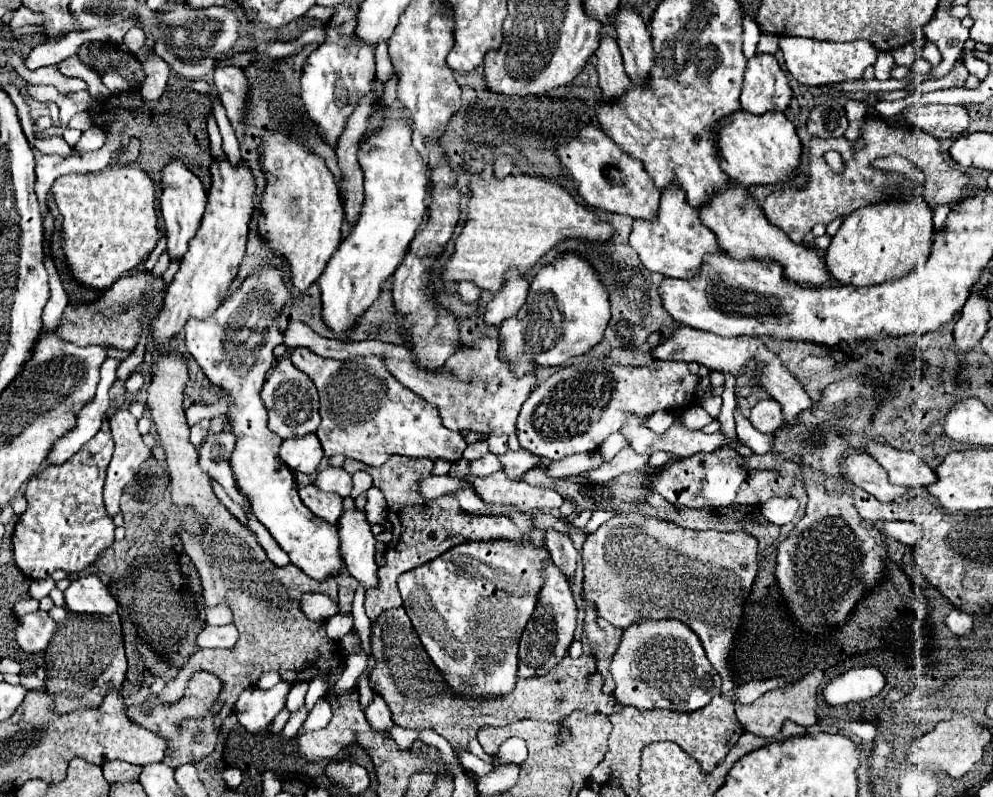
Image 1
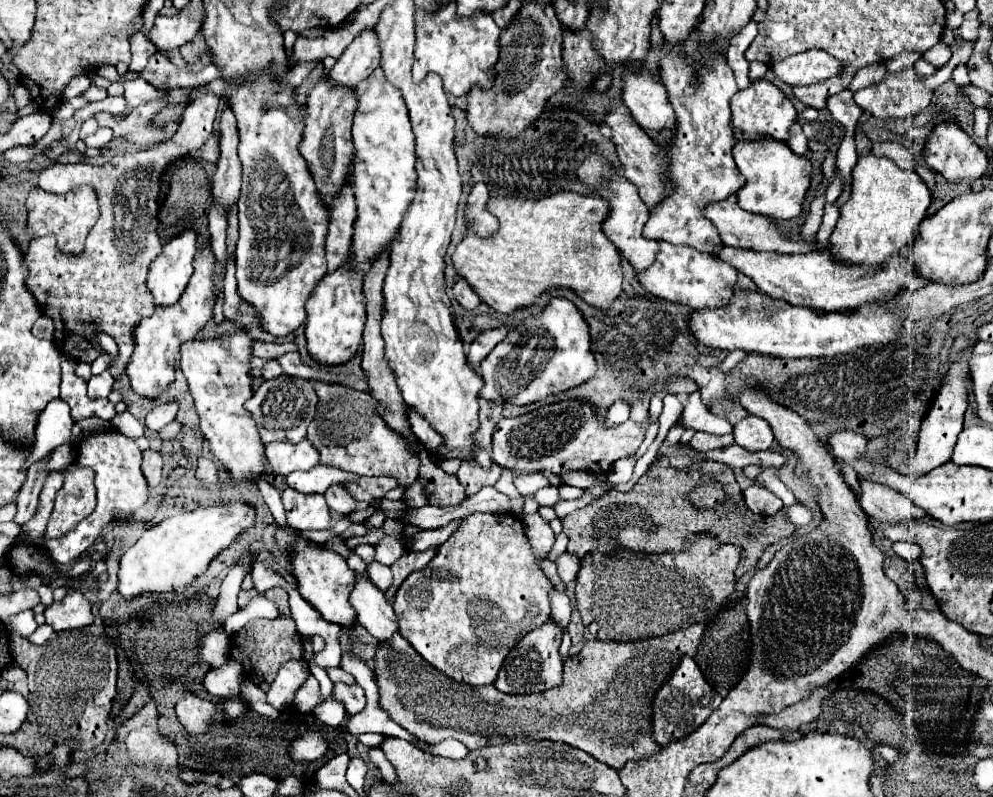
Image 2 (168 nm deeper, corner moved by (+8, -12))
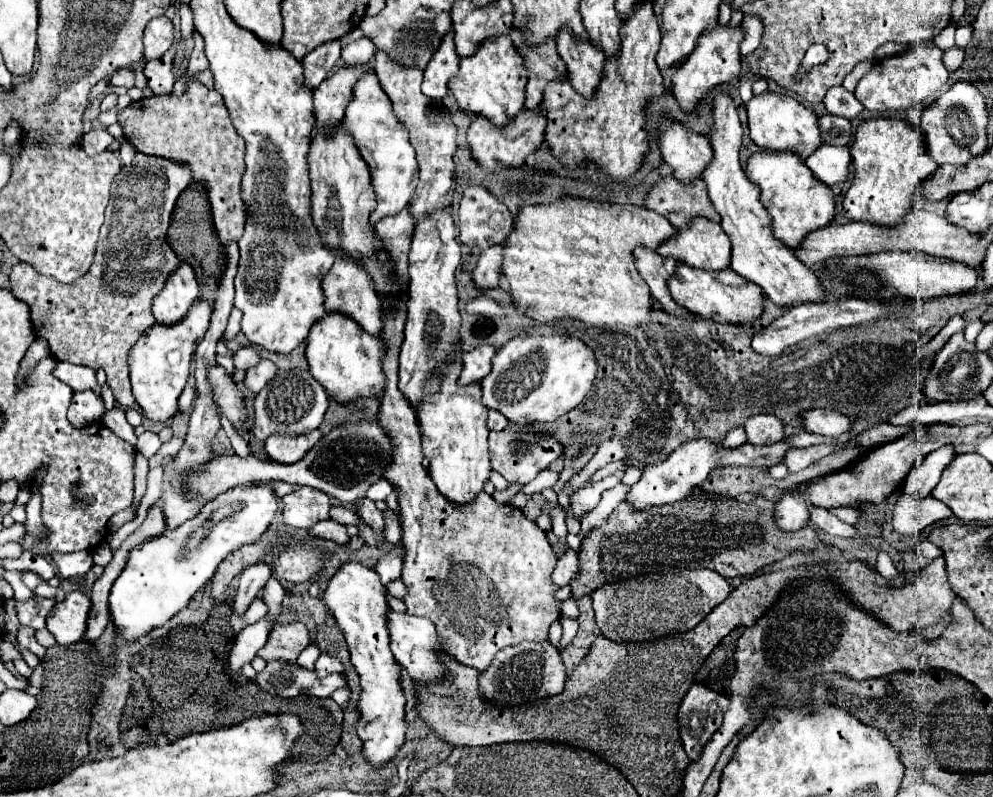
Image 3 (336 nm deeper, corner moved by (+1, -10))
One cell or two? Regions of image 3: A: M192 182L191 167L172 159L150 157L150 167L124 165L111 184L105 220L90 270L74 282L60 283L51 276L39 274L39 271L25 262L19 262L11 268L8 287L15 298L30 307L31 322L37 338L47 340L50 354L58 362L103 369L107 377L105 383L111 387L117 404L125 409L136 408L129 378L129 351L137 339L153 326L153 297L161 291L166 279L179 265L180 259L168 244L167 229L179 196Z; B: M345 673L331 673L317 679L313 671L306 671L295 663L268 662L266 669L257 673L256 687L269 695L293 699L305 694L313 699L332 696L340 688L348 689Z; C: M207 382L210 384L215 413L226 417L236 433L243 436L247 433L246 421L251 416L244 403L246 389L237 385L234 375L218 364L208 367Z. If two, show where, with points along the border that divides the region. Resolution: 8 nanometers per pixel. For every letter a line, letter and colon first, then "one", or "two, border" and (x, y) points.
A: one
B: one
C: one

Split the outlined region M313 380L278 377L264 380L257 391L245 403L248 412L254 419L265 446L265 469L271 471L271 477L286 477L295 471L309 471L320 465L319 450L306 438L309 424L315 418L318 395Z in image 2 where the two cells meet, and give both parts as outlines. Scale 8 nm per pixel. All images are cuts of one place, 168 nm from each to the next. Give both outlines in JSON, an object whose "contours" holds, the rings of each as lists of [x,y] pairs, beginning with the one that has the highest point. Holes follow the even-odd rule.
{"contours":[[[[278,377],[264,380],[257,391],[245,403],[248,412],[254,419],[263,446],[271,441],[288,441],[299,443],[308,435],[309,424],[315,418],[318,395],[313,380]]],[[[303,438],[299,443],[288,443],[288,441],[271,441],[265,446],[264,458],[265,469],[271,471],[271,477],[286,477],[295,471],[309,471],[320,465],[319,450]]]]}

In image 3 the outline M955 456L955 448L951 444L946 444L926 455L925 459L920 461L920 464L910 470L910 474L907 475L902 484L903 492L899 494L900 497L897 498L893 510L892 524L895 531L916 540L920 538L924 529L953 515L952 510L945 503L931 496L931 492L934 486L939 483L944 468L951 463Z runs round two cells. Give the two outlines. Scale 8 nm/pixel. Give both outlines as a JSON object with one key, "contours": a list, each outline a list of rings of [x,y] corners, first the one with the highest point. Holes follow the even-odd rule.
{"contours":[[[[951,444],[943,445],[926,455],[920,464],[910,470],[902,484],[902,491],[912,495],[916,499],[931,496],[934,486],[939,483],[944,468],[951,463],[956,456],[956,451]]],[[[903,492],[899,495],[893,510],[892,524],[895,531],[908,538],[920,538],[924,529],[953,515],[945,503],[932,496],[916,499]]]]}

